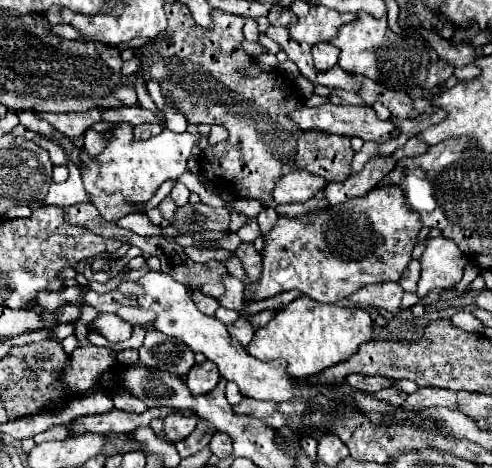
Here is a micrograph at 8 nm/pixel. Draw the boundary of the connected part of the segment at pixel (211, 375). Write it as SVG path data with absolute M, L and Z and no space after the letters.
M206 360L206 362L202 362L202 364L194 364L192 370L190 370L188 376L186 376L186 384L188 384L188 388L190 388L190 392L192 392L194 396L198 396L198 394L208 394L210 390L216 388L218 380L220 380L218 368L216 368L216 364L212 364L210 360Z

